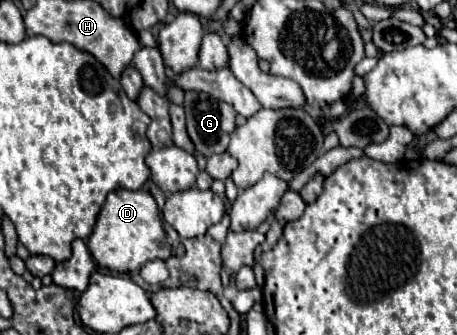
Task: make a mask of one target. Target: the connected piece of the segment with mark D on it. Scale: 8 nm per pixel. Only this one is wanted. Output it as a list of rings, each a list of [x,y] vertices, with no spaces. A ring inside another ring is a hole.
[[[142,189],[112,191],[106,197],[102,211],[98,215],[98,221],[92,229],[92,235],[88,239],[88,249],[100,267],[110,269],[114,273],[138,271],[146,261],[168,259],[170,245],[164,241],[164,229],[162,229],[162,221],[160,221],[154,197]]]

